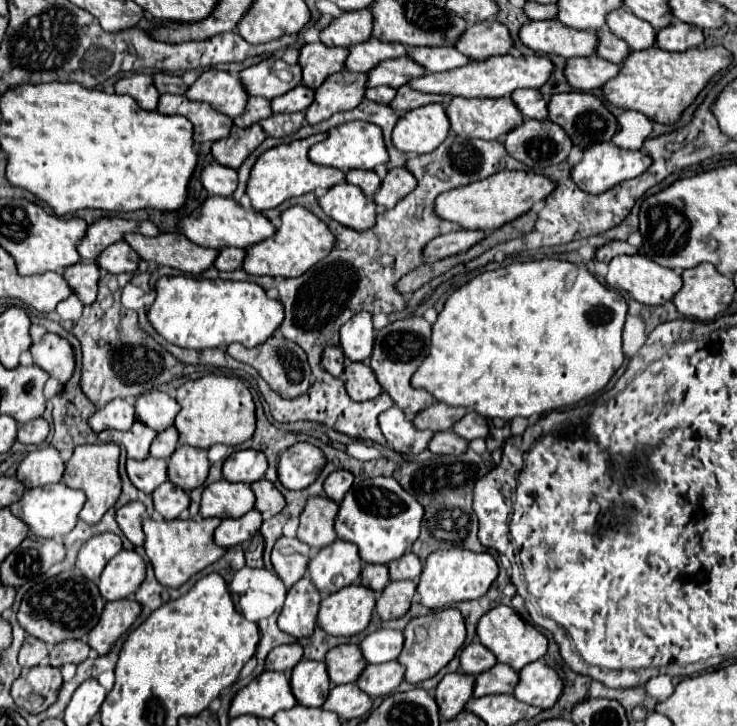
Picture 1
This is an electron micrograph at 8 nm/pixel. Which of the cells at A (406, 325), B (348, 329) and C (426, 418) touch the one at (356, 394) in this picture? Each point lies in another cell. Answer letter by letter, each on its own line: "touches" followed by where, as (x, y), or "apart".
A: touches (375, 376)
B: touches (357, 362)
C: apart

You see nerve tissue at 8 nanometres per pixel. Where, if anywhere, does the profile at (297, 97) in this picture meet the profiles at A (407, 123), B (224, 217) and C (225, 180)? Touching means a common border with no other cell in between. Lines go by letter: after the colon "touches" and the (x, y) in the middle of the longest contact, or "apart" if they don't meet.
A: apart
B: apart
C: apart

